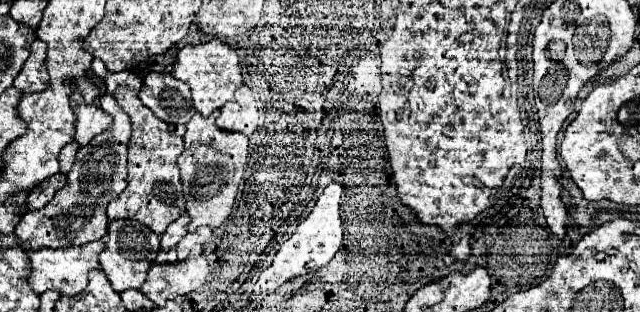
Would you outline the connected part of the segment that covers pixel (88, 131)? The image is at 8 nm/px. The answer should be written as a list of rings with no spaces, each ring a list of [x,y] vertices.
[[[72,92],[70,106],[78,116],[74,140],[78,140],[80,146],[86,146],[94,136],[104,132],[112,124],[112,116],[106,114],[98,104],[86,104],[80,92]]]

